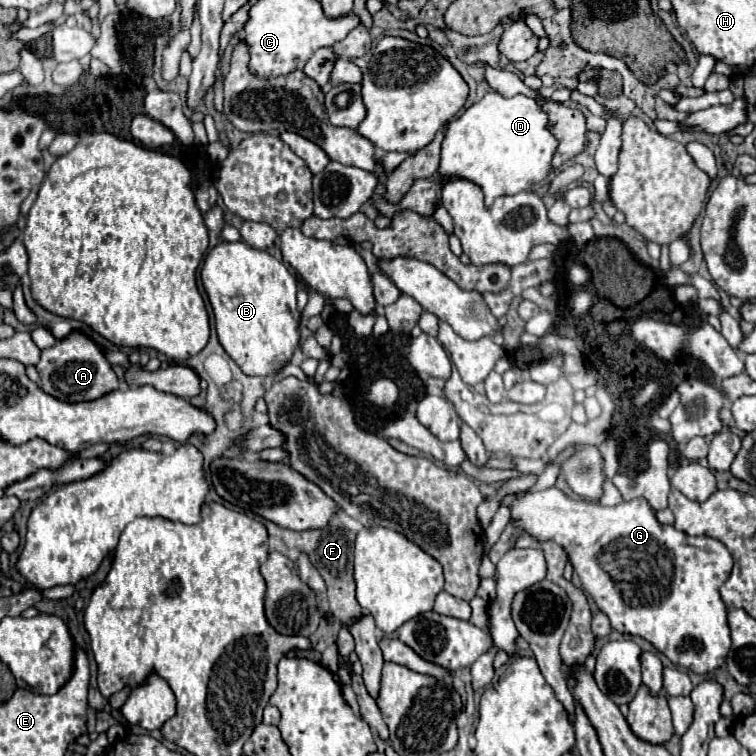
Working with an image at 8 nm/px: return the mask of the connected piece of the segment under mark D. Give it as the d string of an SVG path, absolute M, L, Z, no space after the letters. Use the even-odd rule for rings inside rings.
M499 92L485 94L479 102L469 106L463 116L453 118L445 126L445 138L441 142L441 162L437 174L443 178L463 178L473 184L477 184L485 194L485 206L491 208L495 198L505 194L519 194L525 190L531 190L533 184L539 184L547 178L551 170L551 158L557 148L555 136L547 130L547 114L541 110L541 106L527 96L513 96L503 98Z

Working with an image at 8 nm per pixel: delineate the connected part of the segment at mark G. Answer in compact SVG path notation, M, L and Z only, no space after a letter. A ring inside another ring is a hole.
M553 486L543 492L505 494L501 506L511 510L511 524L515 528L539 542L553 540L565 550L569 564L581 578L583 590L595 600L597 608L609 616L613 630L645 638L673 664L701 676L725 664L731 638L727 608L719 596L719 588L731 574L733 558L723 542L709 536L689 536L673 526L659 524L645 498L623 500L617 506L601 506L599 502L571 498Z

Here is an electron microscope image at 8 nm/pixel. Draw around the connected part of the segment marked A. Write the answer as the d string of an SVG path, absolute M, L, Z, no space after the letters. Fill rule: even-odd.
M73 332L71 336L59 340L55 346L43 350L41 360L37 364L37 372L41 376L43 392L61 402L89 402L117 390L117 376L111 364L95 346L95 342L91 342L87 336L79 332Z

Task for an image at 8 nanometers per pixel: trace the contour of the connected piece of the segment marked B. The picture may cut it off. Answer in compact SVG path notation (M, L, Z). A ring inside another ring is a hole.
M219 242L203 260L201 282L213 308L219 342L247 376L271 376L289 364L299 346L299 312L295 304L297 282L283 262L245 242Z

